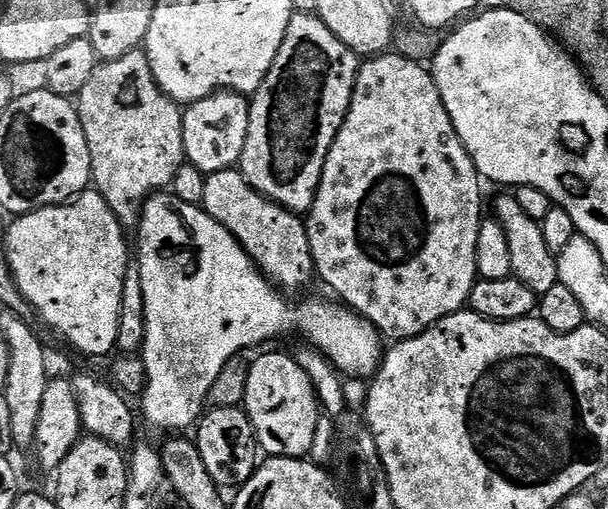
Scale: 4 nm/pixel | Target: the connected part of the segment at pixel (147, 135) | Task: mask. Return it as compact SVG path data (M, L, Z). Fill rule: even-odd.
M137 51L97 64L80 92L78 112L90 147L95 192L106 199L125 230L135 230L145 201L153 193L167 190L178 167L185 164L181 106L157 87L148 54Z

